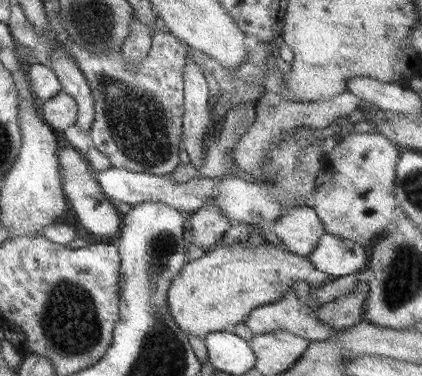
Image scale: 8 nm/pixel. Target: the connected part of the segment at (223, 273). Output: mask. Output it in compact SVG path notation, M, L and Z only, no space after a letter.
M242 241L233 246L215 245L206 251L202 257L187 261L187 263L172 280L168 288L168 306L170 315L178 323L178 327L186 335L194 335L204 340L208 333L232 330L238 323L243 323L250 311L259 306L279 301L286 290L292 290L294 282L306 282L310 287L322 286L324 282L332 282L335 277L316 270L308 257L301 257L293 252L278 247L274 242L254 246L248 241Z

